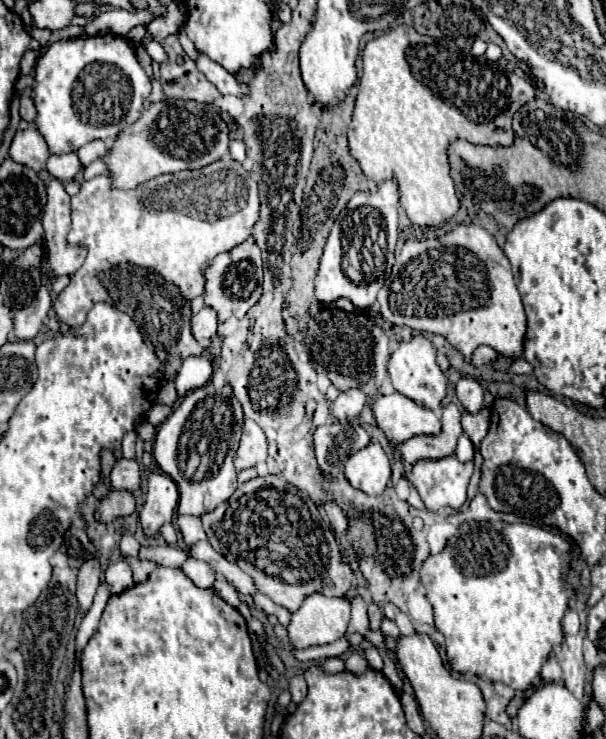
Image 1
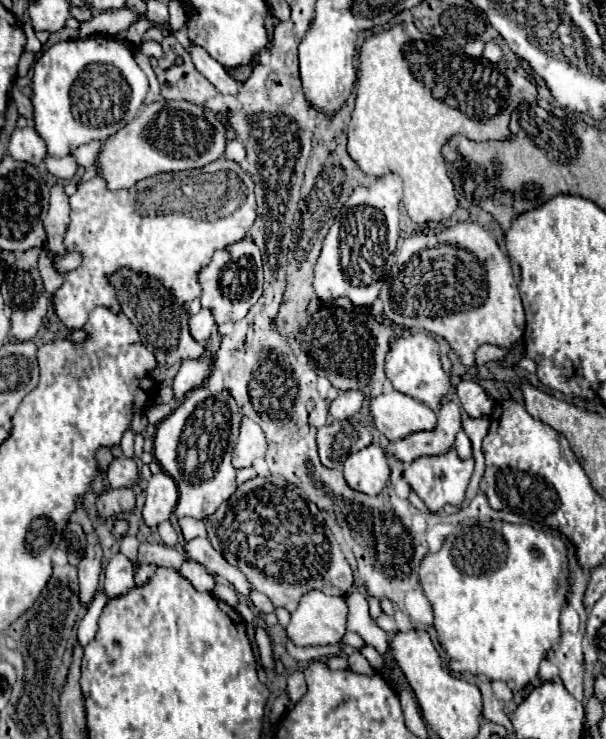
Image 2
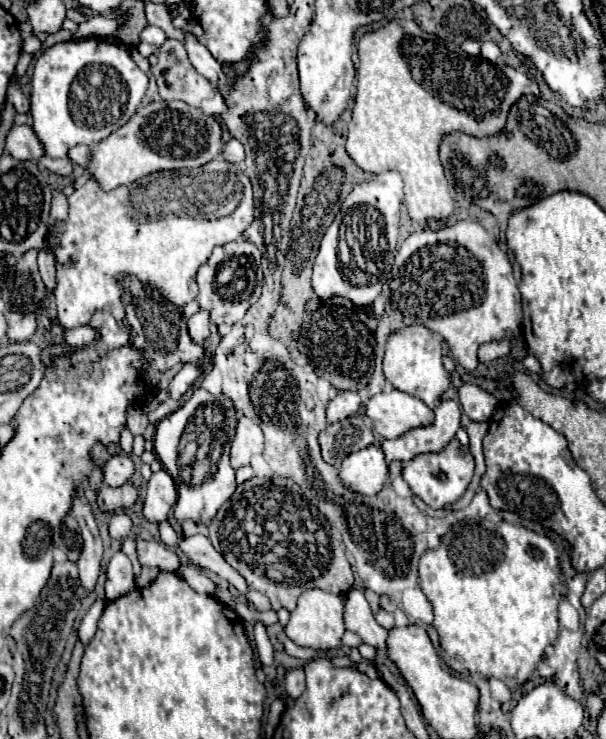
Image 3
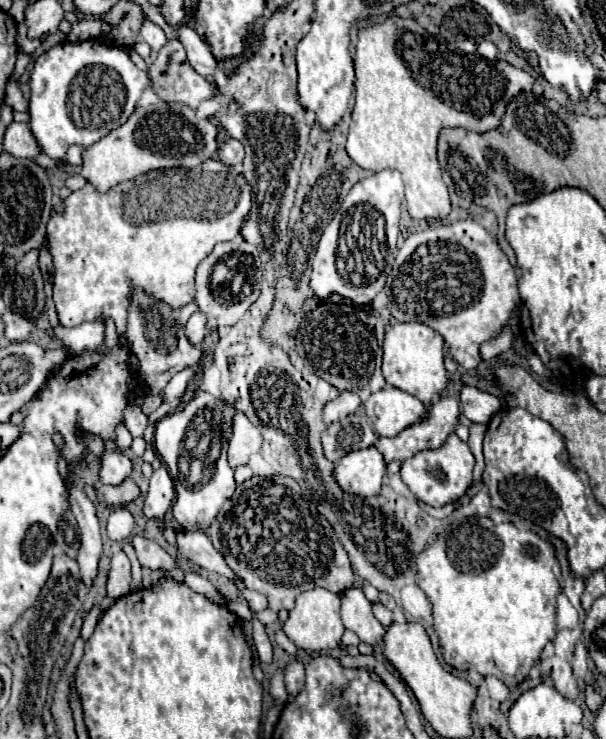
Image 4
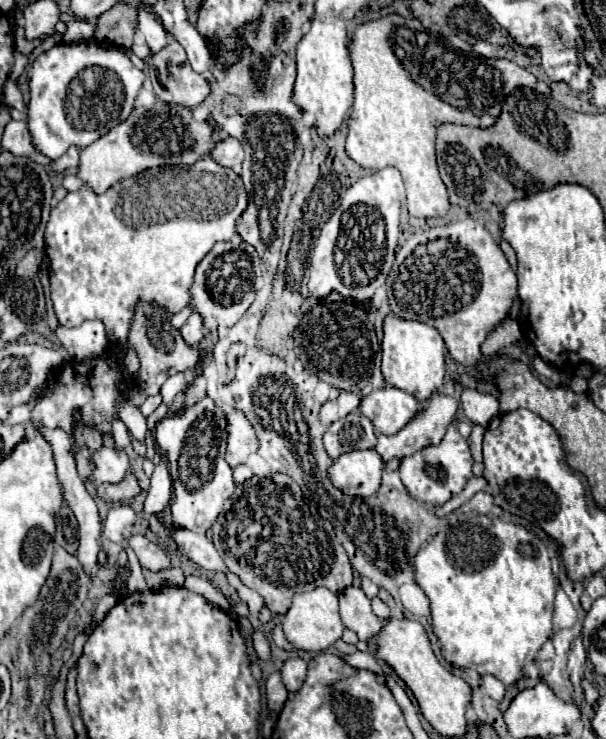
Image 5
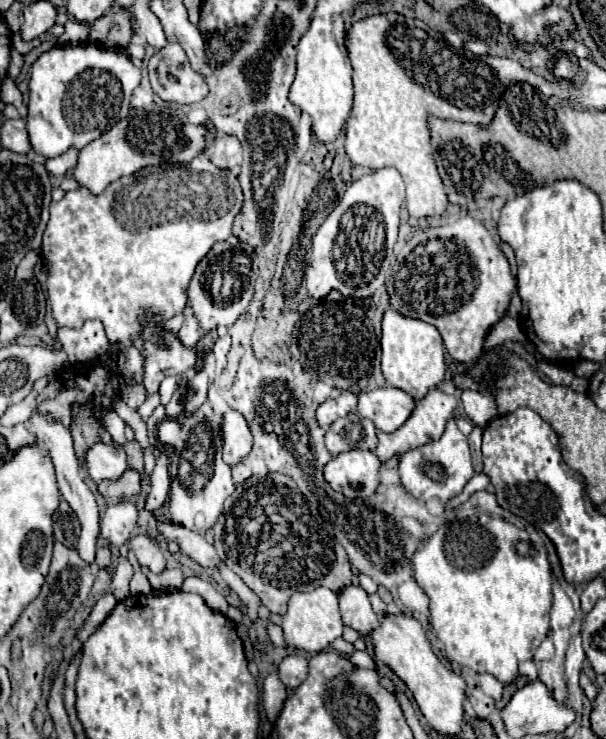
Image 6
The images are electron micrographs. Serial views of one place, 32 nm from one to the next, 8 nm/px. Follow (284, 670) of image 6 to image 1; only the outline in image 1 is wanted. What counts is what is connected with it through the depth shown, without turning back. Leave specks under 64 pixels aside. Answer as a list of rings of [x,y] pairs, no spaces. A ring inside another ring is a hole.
[[[294,676],[290,680],[290,692],[292,692],[292,702],[300,704],[306,696],[306,680],[302,676]]]

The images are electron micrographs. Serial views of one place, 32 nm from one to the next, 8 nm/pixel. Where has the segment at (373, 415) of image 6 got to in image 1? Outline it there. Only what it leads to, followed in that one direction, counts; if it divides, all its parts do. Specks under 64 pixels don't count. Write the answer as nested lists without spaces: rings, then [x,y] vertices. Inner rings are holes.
[[[398,392],[380,396],[374,402],[374,416],[388,440],[396,442],[406,442],[416,436],[438,436],[442,432],[442,422],[436,412],[418,406]]]

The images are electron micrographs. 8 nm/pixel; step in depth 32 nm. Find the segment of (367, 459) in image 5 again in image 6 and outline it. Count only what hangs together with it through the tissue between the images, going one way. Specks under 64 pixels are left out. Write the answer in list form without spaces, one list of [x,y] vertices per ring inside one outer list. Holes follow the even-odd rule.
[[[350,450],[332,458],[324,468],[324,478],[332,488],[348,498],[368,498],[378,488],[382,462],[372,450]]]

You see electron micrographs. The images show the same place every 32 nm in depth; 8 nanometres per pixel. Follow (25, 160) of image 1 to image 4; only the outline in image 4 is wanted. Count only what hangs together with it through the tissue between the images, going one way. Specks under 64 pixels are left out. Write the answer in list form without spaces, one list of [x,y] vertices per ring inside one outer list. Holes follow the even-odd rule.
[[[12,122],[4,136],[4,150],[10,152],[14,158],[30,158],[34,160],[38,154],[42,154],[32,130],[28,124]]]

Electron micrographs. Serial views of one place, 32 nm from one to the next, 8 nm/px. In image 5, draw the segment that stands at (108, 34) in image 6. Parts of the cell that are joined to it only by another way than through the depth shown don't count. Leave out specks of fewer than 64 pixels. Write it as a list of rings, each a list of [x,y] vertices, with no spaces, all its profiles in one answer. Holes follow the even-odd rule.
[[[118,2],[98,18],[98,24],[96,40],[116,44],[118,48],[130,48],[138,28],[138,8],[128,2]]]

